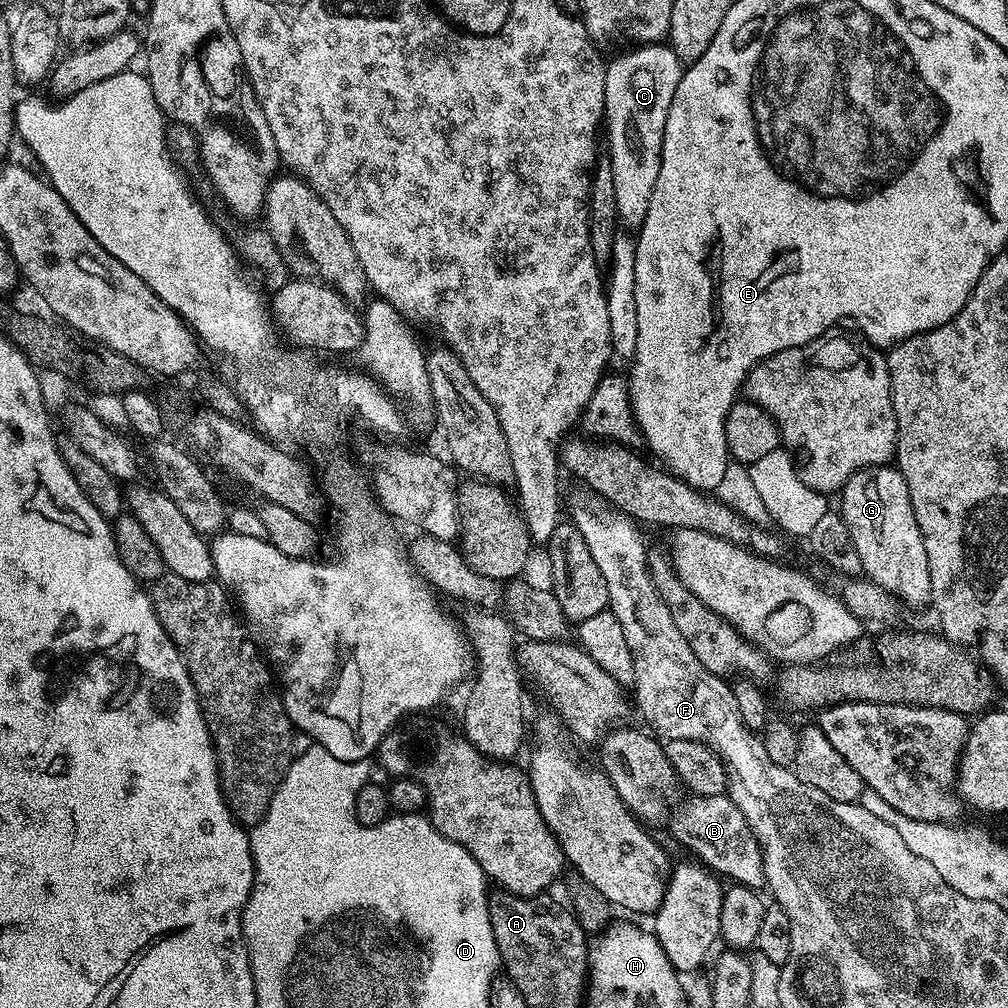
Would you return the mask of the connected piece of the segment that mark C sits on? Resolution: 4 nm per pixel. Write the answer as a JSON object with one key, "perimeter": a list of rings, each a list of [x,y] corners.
{"perimeter":[[[667,43],[646,44],[624,50],[621,56],[607,61],[604,69],[604,119],[603,127],[608,128],[608,156],[606,163],[612,167],[614,180],[614,202],[616,219],[631,230],[638,230],[646,218],[650,206],[650,194],[660,169],[662,138],[666,130],[666,114],[670,114],[670,102],[674,102],[674,90],[678,90],[682,65]]]}

